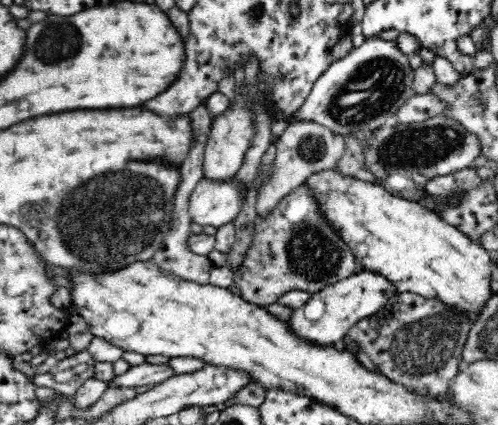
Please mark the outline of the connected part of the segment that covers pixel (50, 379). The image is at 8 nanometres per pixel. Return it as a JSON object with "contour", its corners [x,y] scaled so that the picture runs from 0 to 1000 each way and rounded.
{"contour":[[[169,824],[124,845],[100,875],[72,882],[62,896],[72,908],[96,911],[116,927],[147,934],[177,892],[189,887],[189,873],[189,845],[181,828]]]}

